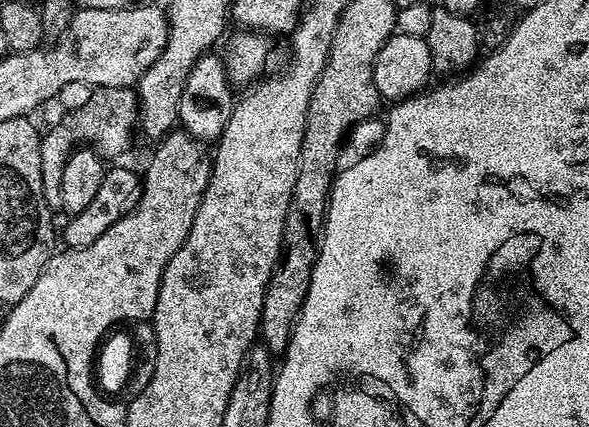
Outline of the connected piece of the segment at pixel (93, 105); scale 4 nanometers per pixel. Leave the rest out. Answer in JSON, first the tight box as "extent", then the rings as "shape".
{"extent":[41,87,139,211],"shape":[[[105,87],[92,92],[89,103],[80,109],[72,109],[64,121],[59,121],[48,133],[42,134],[41,147],[41,187],[47,205],[53,211],[62,210],[61,175],[65,163],[76,148],[86,143],[90,148],[106,155],[108,158],[119,157],[131,145],[131,132],[136,132],[139,120],[139,98],[134,88]]]}

